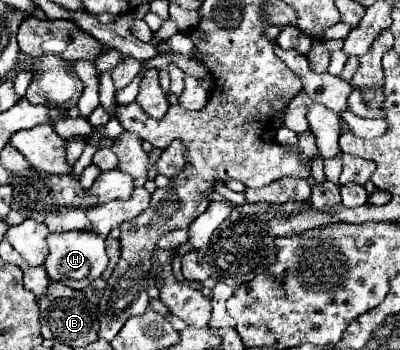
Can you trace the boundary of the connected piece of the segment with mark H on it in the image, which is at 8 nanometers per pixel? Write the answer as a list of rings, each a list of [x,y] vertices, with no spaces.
[[[63,232],[63,234],[49,234],[49,256],[45,260],[45,270],[49,278],[67,284],[73,290],[87,288],[95,278],[103,274],[107,268],[107,252],[105,252],[105,240],[103,236],[95,232]]]

